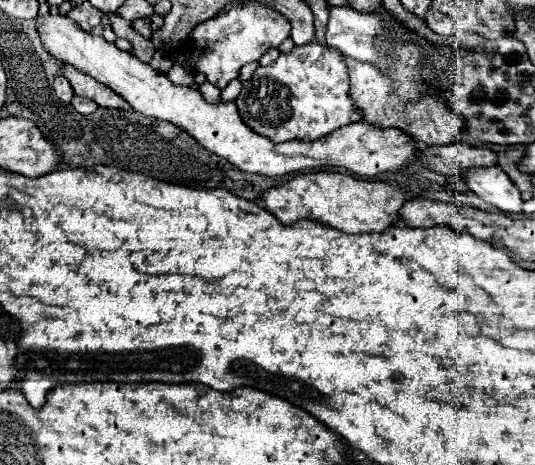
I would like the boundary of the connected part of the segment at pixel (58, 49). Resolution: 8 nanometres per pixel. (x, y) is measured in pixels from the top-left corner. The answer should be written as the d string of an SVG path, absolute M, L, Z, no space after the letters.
M37 16L37 30L41 32L41 40L45 50L57 60L75 66L77 70L93 76L97 82L113 88L123 100L127 100L133 110L143 112L145 116L153 116L159 120L167 120L189 132L197 138L209 152L223 156L233 166L245 172L257 172L263 176L283 176L289 172L301 172L321 166L345 168L361 178L375 178L385 172L403 172L419 148L417 142L397 128L381 128L367 124L365 120L347 124L321 140L293 140L285 144L273 144L269 138L251 132L243 120L239 118L235 104L221 102L219 106L211 106L203 100L197 90L189 86L175 86L167 80L165 74L157 74L149 64L141 62L137 56L119 50L115 44L83 32L71 18L67 16Z

